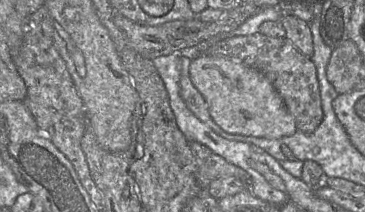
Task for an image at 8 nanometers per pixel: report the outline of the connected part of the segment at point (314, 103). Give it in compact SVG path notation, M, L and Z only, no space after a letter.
M258 32L233 36L215 43L201 55L224 56L263 73L294 117L297 130L311 134L321 124L323 111L316 67L311 58L301 54L286 37L273 38Z

